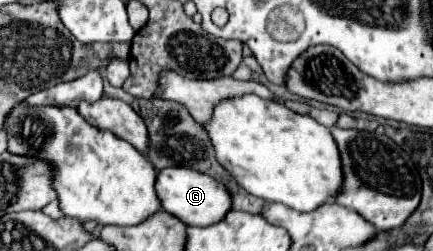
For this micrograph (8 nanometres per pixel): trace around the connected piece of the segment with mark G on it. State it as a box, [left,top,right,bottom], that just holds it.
[155,168,229,226]

